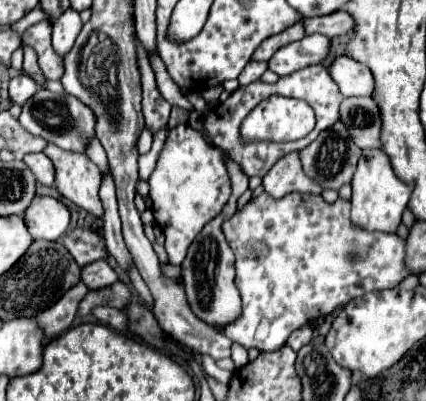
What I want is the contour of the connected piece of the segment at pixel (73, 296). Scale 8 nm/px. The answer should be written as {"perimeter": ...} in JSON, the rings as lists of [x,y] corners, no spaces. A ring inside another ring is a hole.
{"perimeter":[[[80,281],[78,285],[68,289],[68,293],[64,293],[64,297],[60,301],[56,301],[50,309],[36,315],[36,323],[44,331],[44,337],[48,337],[48,339],[56,337],[72,325],[72,321],[76,317],[78,303],[80,303],[80,299],[84,299],[86,293],[88,293],[88,289]]]}

